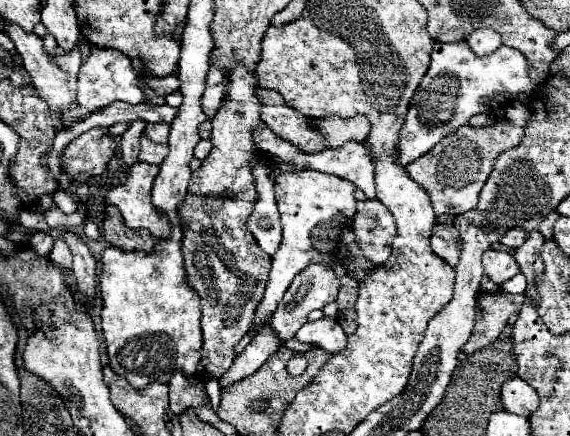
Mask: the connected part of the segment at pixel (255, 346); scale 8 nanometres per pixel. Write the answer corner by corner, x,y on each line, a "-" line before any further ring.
264,327
264,329
246,345
246,349
234,359
232,367
218,379
218,381
220,381
220,387
226,389
226,387
230,387
232,383
236,383
236,381
240,381
240,379
252,375
254,371
258,371
258,369
266,363
266,359
268,359
274,351
278,351
278,347
280,347
278,337
270,331
270,327

